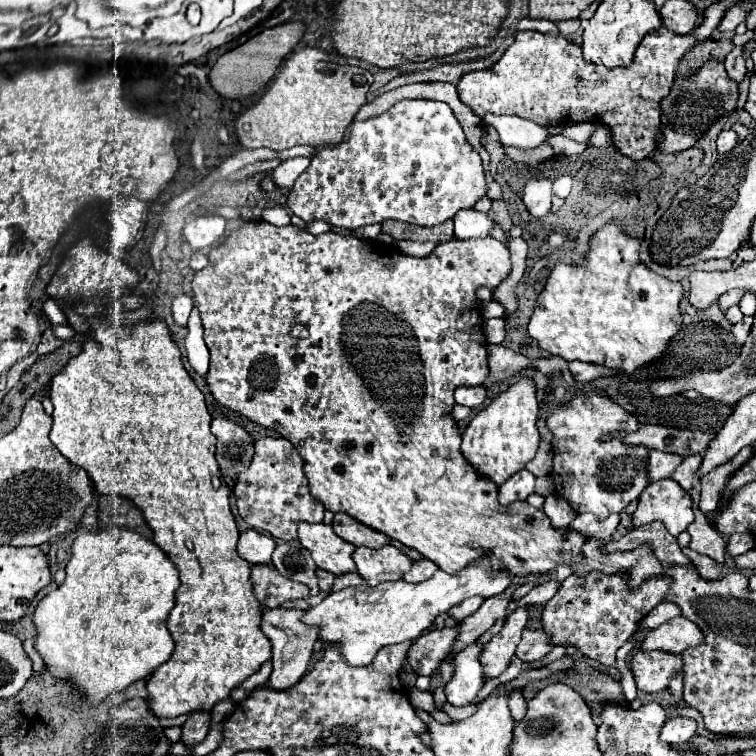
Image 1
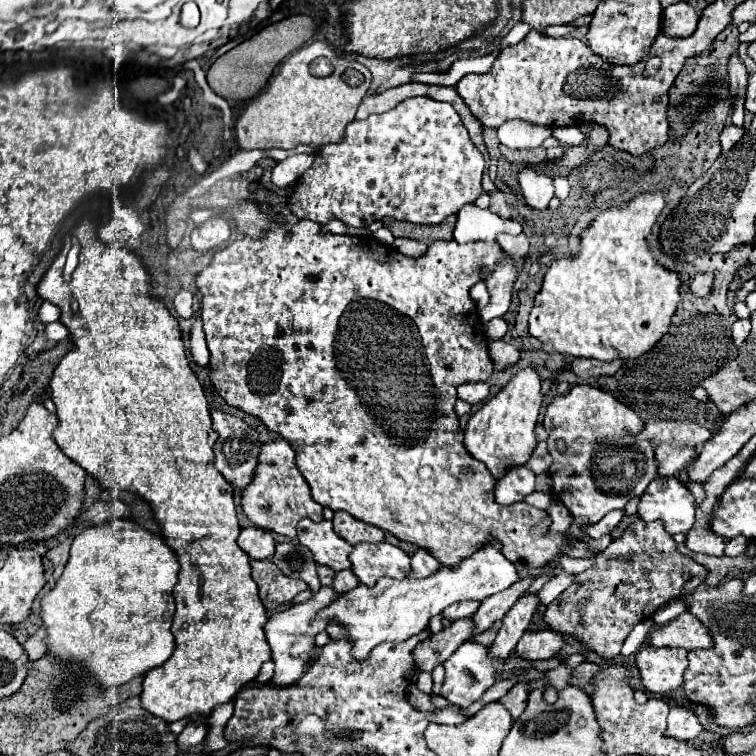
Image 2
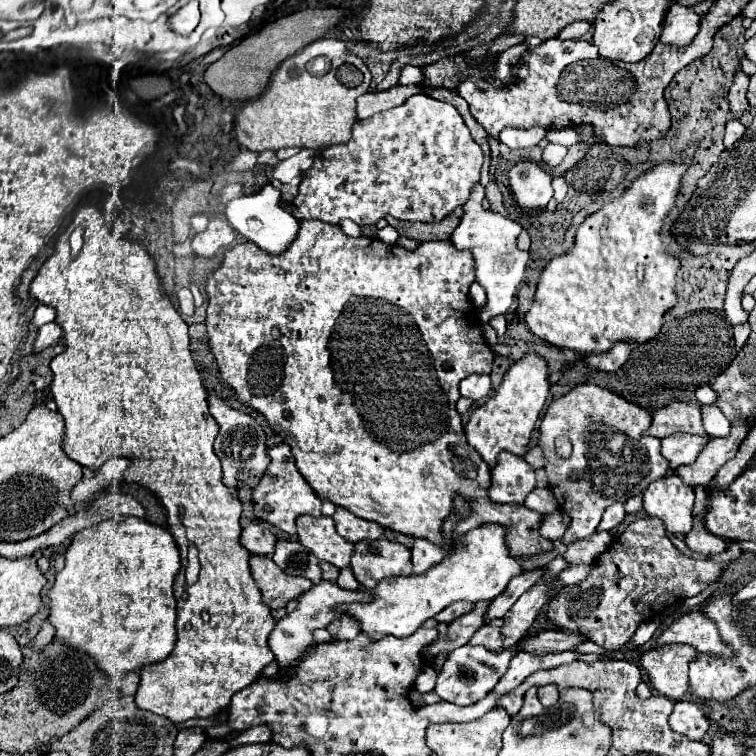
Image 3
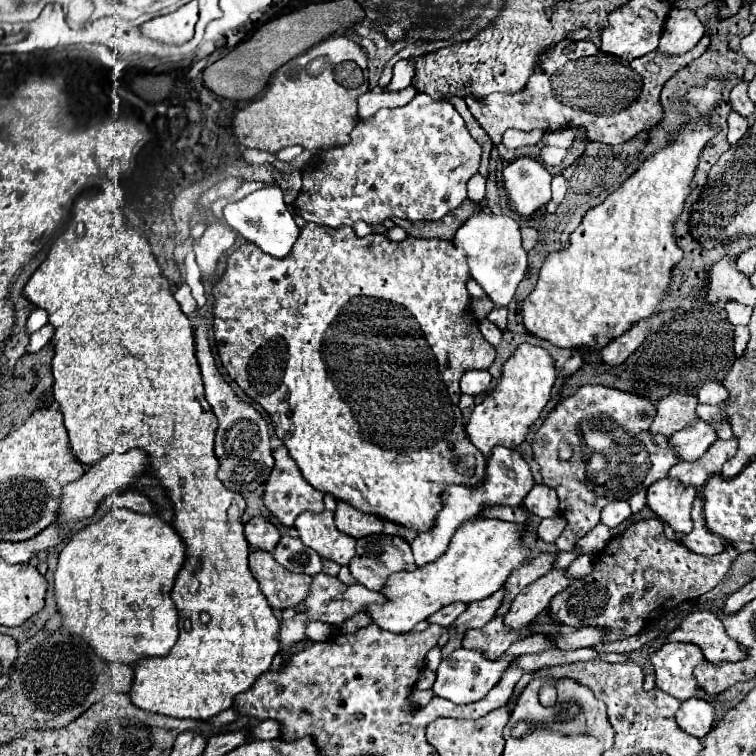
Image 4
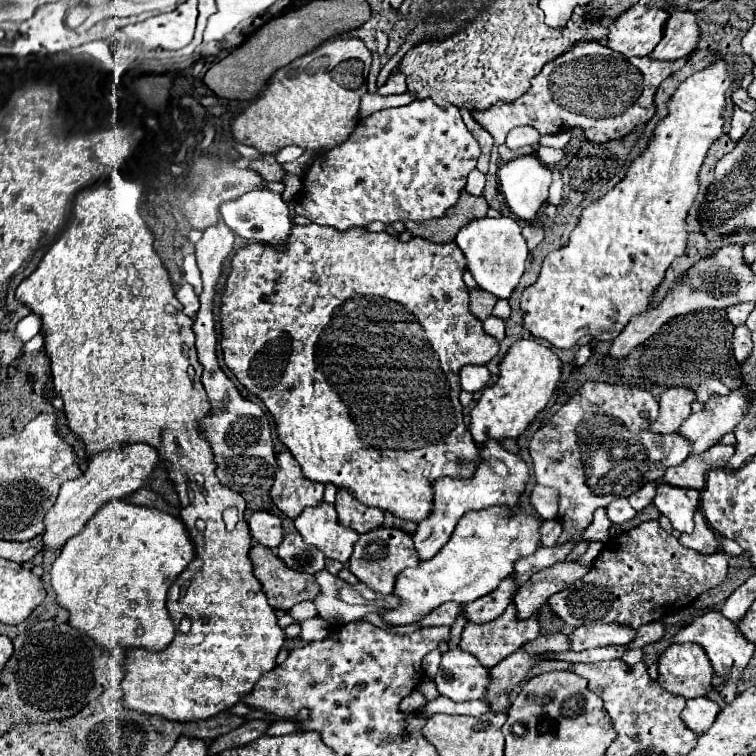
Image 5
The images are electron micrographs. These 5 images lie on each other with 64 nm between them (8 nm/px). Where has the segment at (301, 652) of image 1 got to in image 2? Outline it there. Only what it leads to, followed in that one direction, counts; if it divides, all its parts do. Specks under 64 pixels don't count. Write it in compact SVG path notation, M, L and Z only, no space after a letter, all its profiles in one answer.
M320 588L320 592L316 592L312 596L312 600L308 600L304 604L296 604L284 612L276 612L266 620L264 632L266 632L268 644L272 648L272 660L276 664L276 670L272 676L272 682L276 686L294 684L300 678L300 674L304 674L306 664L310 660L310 650L314 648L314 636L324 632L324 622L316 622L316 618L312 618L312 614L316 610L320 610L320 606L328 604L332 598L336 598L336 592L332 588Z

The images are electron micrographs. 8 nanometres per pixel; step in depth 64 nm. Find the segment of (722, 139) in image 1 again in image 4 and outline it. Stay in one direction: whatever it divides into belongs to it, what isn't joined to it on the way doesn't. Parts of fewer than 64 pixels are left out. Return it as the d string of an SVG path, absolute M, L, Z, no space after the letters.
M730 112L730 116L728 116L728 144L734 146L744 136L746 130L748 130L746 118L742 118L736 112Z

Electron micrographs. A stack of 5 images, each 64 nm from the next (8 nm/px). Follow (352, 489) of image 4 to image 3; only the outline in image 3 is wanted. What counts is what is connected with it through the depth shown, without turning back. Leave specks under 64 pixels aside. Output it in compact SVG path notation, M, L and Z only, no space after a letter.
M302 220L300 230L296 234L296 240L278 256L268 254L260 250L254 242L240 242L224 252L222 264L206 274L206 296L208 296L208 308L206 308L206 334L210 352L216 358L220 380L234 392L234 398L252 408L258 410L270 424L270 428L282 436L282 440L292 448L292 454L296 458L296 466L300 474L306 478L306 482L312 486L312 490L322 500L330 500L336 506L342 506L350 510L354 516L370 520L380 524L382 528L396 530L400 534L412 536L412 538L426 538L436 546L442 546L444 534L442 524L452 514L454 508L454 496L460 494L462 498L470 500L470 514L460 520L454 526L454 532L448 540L446 554L452 552L460 544L460 538L482 526L482 524L500 524L506 530L506 544L510 548L510 556L526 560L534 558L538 554L550 552L554 548L554 542L540 536L540 524L544 522L544 516L526 508L524 504L494 504L488 496L490 488L490 468L488 464L466 444L464 428L460 422L460 414L456 412L456 400L460 398L458 384L470 374L490 374L494 352L484 340L482 322L478 318L478 312L468 296L468 288L474 282L474 256L470 250L458 250L450 240L440 242L424 242L418 246L418 250L410 252L400 248L398 244L384 244L378 238L350 238L342 234L340 228L320 222L320 220Z

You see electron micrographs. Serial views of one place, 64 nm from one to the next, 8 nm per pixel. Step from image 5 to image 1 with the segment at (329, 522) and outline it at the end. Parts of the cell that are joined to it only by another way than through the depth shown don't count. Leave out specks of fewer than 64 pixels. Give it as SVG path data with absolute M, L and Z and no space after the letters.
M298 524L298 538L310 550L312 560L318 568L332 574L356 572L352 552L356 550L350 542L342 540L328 524Z

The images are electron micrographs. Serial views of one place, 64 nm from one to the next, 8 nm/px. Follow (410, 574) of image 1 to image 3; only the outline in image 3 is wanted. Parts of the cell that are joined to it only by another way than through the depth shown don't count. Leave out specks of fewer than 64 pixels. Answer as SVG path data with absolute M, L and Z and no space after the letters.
M416 540L412 548L412 574L424 574L432 566L444 560L444 546L436 546L428 540Z

